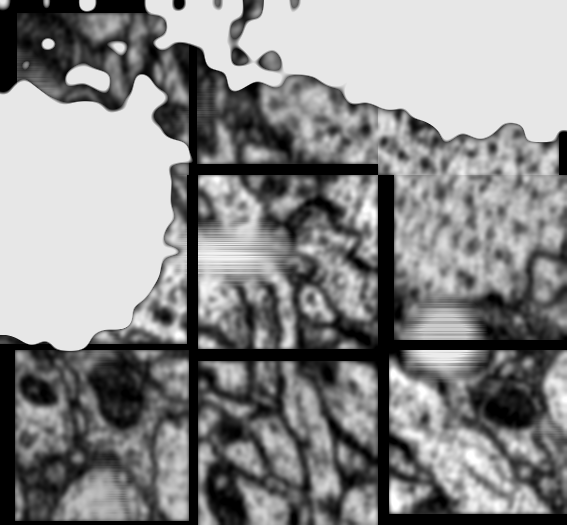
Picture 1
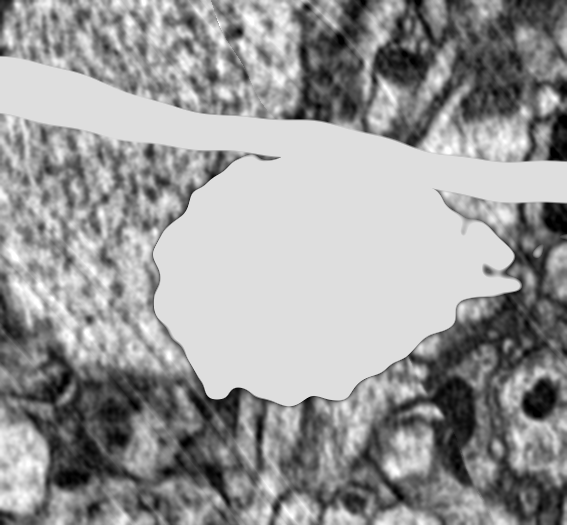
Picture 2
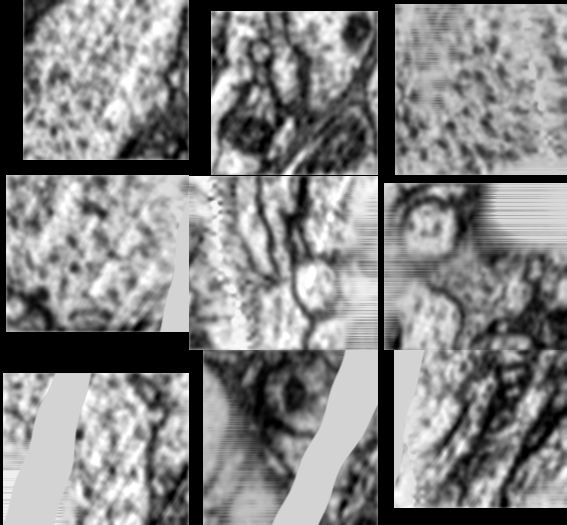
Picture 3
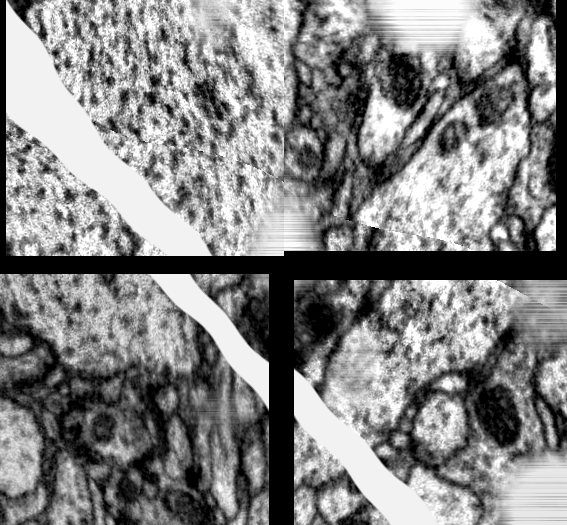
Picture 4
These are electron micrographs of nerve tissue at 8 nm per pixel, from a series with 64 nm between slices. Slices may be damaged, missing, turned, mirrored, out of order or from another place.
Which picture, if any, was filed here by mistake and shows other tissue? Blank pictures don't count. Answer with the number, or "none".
none

